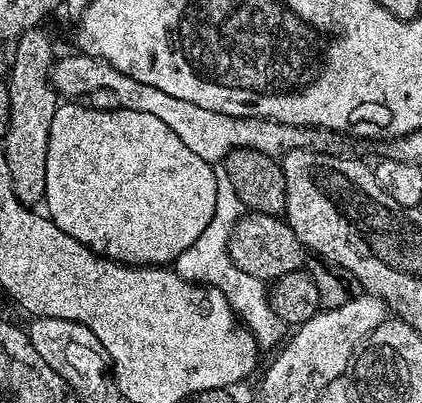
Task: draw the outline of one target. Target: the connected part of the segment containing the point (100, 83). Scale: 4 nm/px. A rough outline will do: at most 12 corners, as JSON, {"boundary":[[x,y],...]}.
{"boundary":[[81,51],[59,56],[59,98],[109,89],[176,131],[205,161],[233,149],[328,153],[329,129],[220,115]]}

